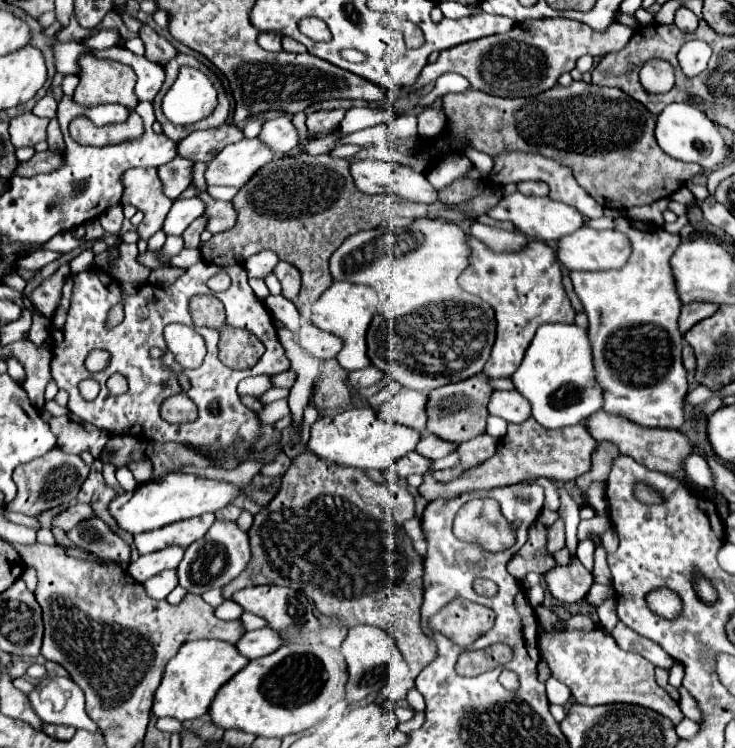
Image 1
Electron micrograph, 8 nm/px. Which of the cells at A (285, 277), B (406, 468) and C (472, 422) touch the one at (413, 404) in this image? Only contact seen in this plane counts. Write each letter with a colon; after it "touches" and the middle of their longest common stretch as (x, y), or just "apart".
A: apart
B: apart
C: touches (425, 412)

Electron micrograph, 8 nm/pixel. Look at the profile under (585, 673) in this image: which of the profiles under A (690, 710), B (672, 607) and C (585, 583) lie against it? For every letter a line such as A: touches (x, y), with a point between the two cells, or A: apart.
A: touches (680, 709)
B: apart
C: apart

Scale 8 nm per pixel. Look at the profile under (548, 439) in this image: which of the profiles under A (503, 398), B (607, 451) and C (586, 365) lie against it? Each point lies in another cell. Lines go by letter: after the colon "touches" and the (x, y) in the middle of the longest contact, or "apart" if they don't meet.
A: touches (519, 422)
B: touches (590, 464)
C: touches (552, 428)

